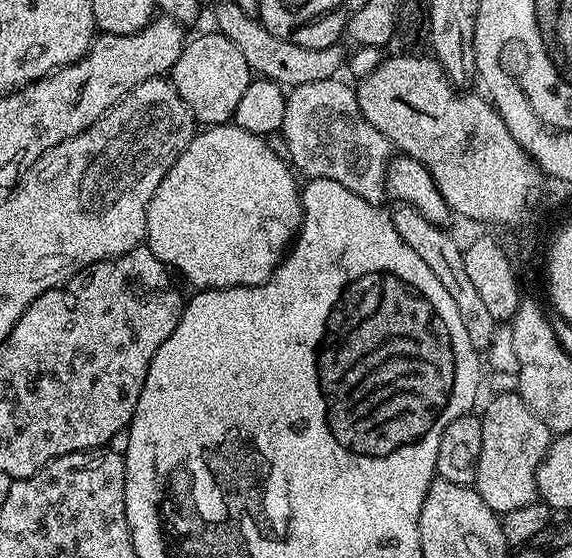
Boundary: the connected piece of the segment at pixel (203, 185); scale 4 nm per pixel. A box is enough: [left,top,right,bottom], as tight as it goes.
[145,123,302,289]

